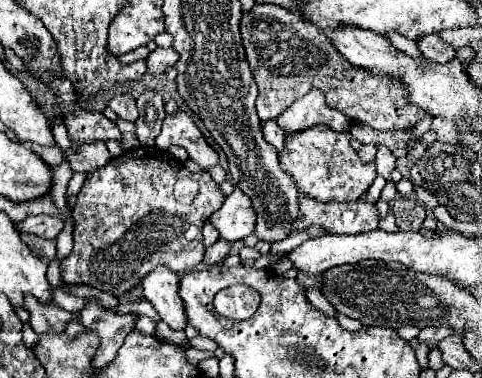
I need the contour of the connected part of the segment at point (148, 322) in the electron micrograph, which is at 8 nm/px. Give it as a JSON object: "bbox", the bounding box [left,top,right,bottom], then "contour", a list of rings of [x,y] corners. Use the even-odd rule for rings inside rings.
{"bbox":[136,314,156,335],"contour":[[[139,314],[136,321],[136,328],[144,335],[155,335],[156,323],[150,317]]]}

